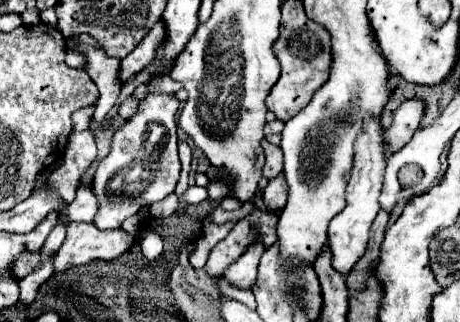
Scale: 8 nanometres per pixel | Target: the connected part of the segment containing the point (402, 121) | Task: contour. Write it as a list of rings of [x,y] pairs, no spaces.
[[[419,98],[407,100],[399,106],[399,110],[393,116],[391,126],[385,130],[385,142],[391,152],[401,150],[401,146],[405,146],[405,142],[409,142],[409,138],[413,136],[413,132],[417,130],[419,122],[421,122],[423,108],[425,106]]]

